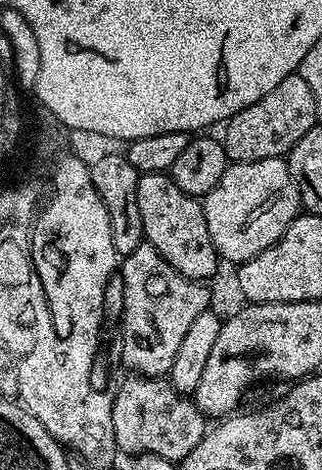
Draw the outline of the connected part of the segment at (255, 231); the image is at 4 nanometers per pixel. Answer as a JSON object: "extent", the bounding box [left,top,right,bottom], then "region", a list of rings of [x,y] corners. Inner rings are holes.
{"extent":[203,158,302,265],"region":[[[284,158],[230,162],[219,177],[219,185],[203,196],[203,206],[217,254],[232,265],[251,261],[251,257],[275,245],[302,210],[299,189]]]}

